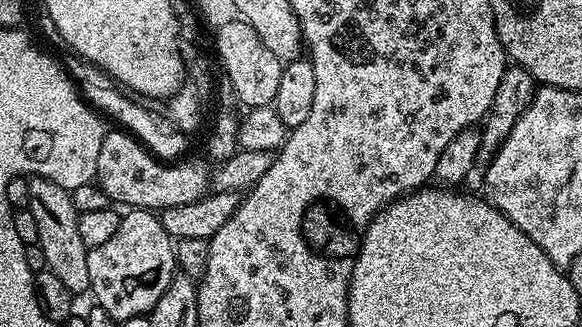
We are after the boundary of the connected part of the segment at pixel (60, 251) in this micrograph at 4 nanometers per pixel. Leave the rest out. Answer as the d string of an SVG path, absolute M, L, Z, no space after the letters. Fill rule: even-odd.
M34 175L28 179L30 197L28 198L27 209L34 215L35 224L38 225L38 241L36 243L46 257L47 271L54 273L54 277L60 278L62 285L66 285L66 289L70 289L73 293L87 292L90 288L90 261L88 260L90 249L86 245L82 245L82 237L78 234L80 213L74 207L72 192L65 184L56 182L55 178L43 179L40 175Z

